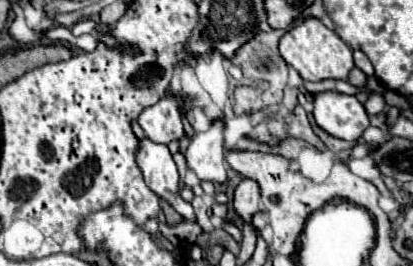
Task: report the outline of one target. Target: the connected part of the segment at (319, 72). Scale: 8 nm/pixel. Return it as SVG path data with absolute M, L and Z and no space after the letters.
M307 18L301 24L295 24L293 28L289 28L279 42L279 52L283 60L291 68L295 68L303 80L309 80L309 82L319 82L325 78L347 80L349 72L355 66L351 48L333 30L329 30L323 22L315 18Z

